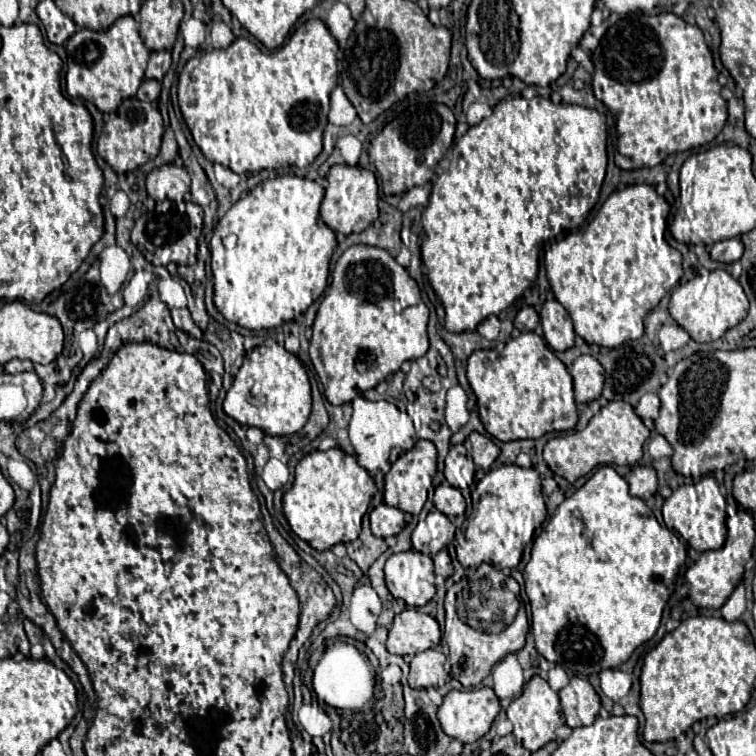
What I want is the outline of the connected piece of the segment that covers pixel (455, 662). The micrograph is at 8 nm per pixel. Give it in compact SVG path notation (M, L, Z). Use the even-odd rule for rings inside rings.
M463 578L459 582L455 583L445 595L444 608L445 608L445 630L442 636L442 640L445 640L448 646L449 654L448 658L451 661L451 675L465 687L475 687L475 685L481 685L481 681L489 675L491 667L501 661L505 655L509 653L515 653L519 651L523 645L525 645L525 637L527 637L527 631L529 631L529 621L527 621L527 615L525 615L525 607L519 609L515 621L503 629L501 633L495 633L495 635L489 635L491 641L483 641L483 631L475 631L471 629L469 625L465 625L459 617L457 617L456 610L456 595L460 593L463 586L468 585L468 580Z

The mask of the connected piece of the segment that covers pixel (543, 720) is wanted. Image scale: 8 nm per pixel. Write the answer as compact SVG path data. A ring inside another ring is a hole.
M535 675L523 689L523 695L519 699L515 699L509 707L507 707L507 717L513 723L513 735L517 739L517 743L521 743L525 749L529 751L537 751L541 749L545 743L555 741L555 729L559 725L565 723L563 715L561 715L561 705L559 705L559 695L557 691L553 691L549 687L549 683Z

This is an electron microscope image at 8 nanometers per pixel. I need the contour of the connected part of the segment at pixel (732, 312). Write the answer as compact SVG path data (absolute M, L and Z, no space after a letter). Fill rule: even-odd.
M713 269L707 275L697 275L691 281L677 285L669 299L671 317L697 343L711 343L719 339L727 329L735 327L747 315L747 309L749 301L743 287L725 269Z

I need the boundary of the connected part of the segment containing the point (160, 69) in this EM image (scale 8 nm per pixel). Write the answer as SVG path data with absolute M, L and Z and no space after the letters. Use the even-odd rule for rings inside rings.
M153 53L153 55L151 55L151 59L149 59L149 65L147 65L145 77L147 77L147 79L157 79L157 81L161 81L161 79L163 79L163 75L167 73L169 65L171 65L171 63L167 61L167 57L165 57L165 55Z

